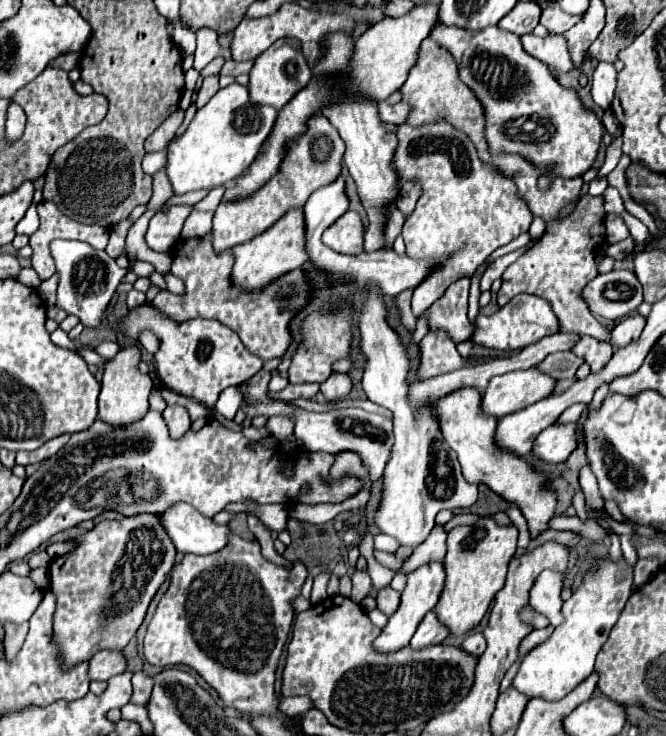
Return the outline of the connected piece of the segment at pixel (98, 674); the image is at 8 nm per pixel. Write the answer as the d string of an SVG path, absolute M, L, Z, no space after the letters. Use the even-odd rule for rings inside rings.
M100 652L94 654L88 666L88 678L90 680L108 680L110 676L116 676L118 672L126 670L126 660L120 652Z

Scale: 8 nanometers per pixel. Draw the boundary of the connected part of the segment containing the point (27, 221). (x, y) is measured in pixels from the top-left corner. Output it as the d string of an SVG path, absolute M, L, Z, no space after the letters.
M32 204L28 210L26 210L26 214L24 214L24 218L16 224L16 232L36 232L38 230L38 214L36 214L36 206L38 204Z

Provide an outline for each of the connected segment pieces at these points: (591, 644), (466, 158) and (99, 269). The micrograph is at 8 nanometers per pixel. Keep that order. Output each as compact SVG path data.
M596 560L594 568L584 576L584 582L570 600L562 606L564 622L556 626L552 636L532 648L512 680L512 688L522 692L528 698L544 698L544 700L560 700L572 688L576 688L584 678L594 672L594 660L600 652L600 646L606 642L610 628L616 624L620 610L632 594L632 566L622 560L612 562Z
M436 122L432 126L412 128L408 124L400 124L396 126L396 136L398 136L398 148L394 152L394 162L392 162L398 176L396 186L402 188L402 184L406 182L416 182L422 190L416 202L416 210L408 216L402 228L402 238L406 242L408 256L414 260L438 260L438 264L430 270L428 278L424 278L424 282L420 282L414 290L412 312L420 316L432 302L436 302L444 294L450 282L458 280L460 274L472 276L474 270L488 258L492 250L528 232L532 214L528 214L528 206L524 204L524 200L518 198L516 186L512 184L512 180L504 178L490 166L482 164L478 160L478 154L472 142L464 138L464 134L456 132L452 126Z
M54 240L50 242L50 252L56 262L56 274L60 276L56 306L78 316L84 326L98 326L104 320L104 310L116 286L128 270L120 268L106 250L96 250L80 240Z

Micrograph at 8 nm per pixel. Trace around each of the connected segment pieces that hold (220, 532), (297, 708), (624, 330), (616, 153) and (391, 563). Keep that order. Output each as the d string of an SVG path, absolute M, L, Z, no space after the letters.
M176 502L168 510L158 514L166 534L182 554L212 554L226 546L228 526L214 524L186 502Z
M294 696L294 698L282 698L280 710L288 716L300 716L308 710L312 710L312 702L308 696Z
M640 314L626 316L610 332L610 344L614 348L624 348L624 346L636 342L636 338L640 336L640 330L644 328L644 322L646 322L646 318L642 318Z
M620 136L607 147L605 161L602 168L599 170L598 177L607 176L615 169L623 155L622 144L623 139L622 136Z
M376 549L373 550L373 555L379 563L395 572L403 566L406 560L406 558L398 559L390 553L382 552Z

